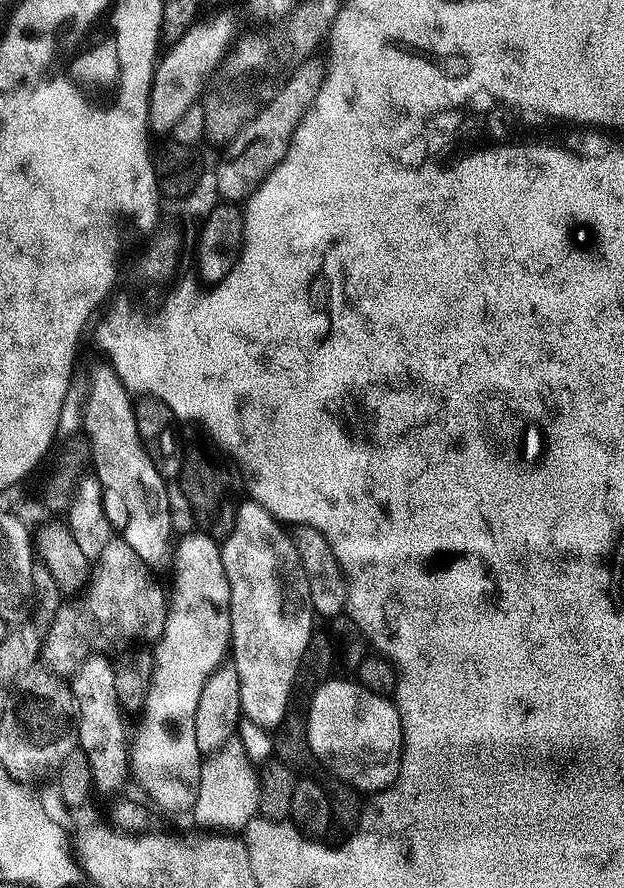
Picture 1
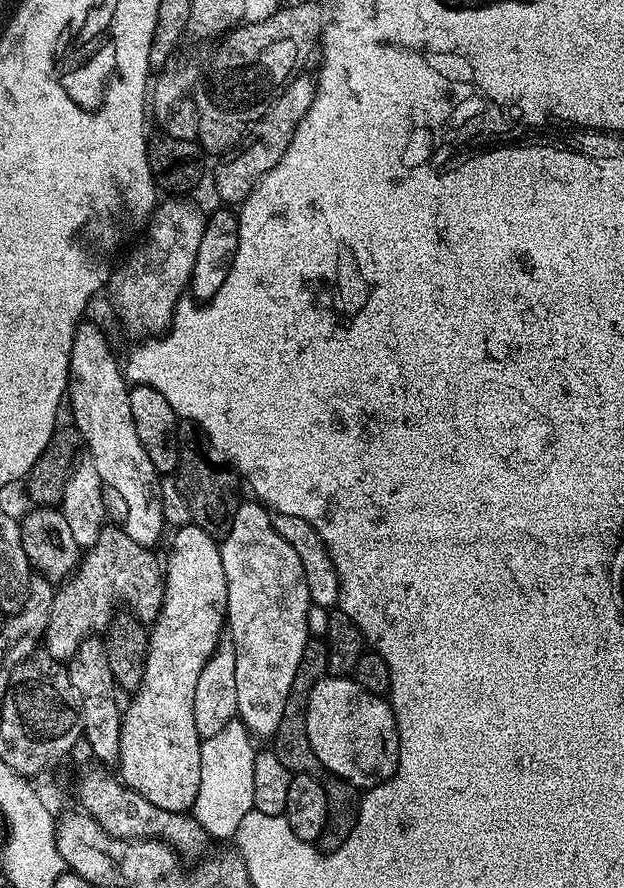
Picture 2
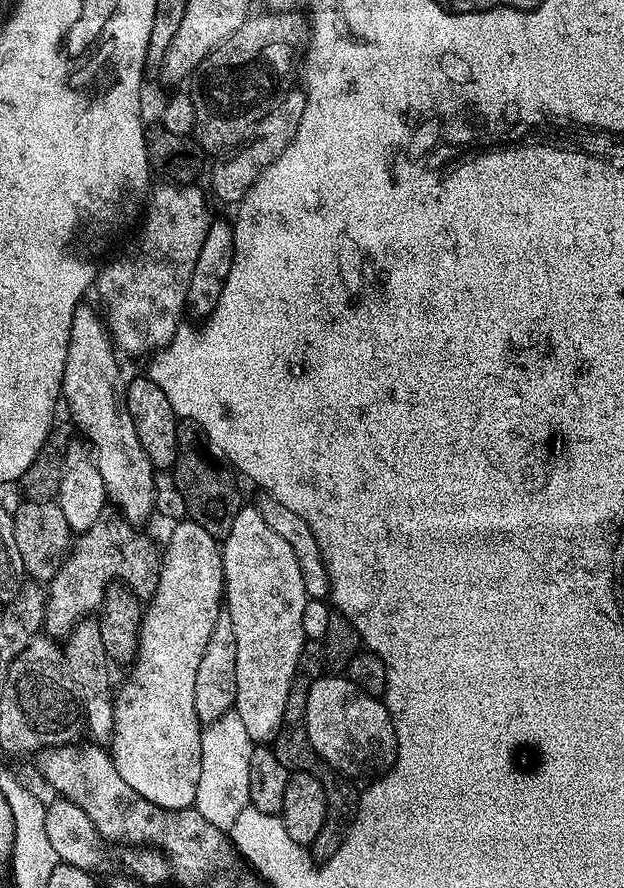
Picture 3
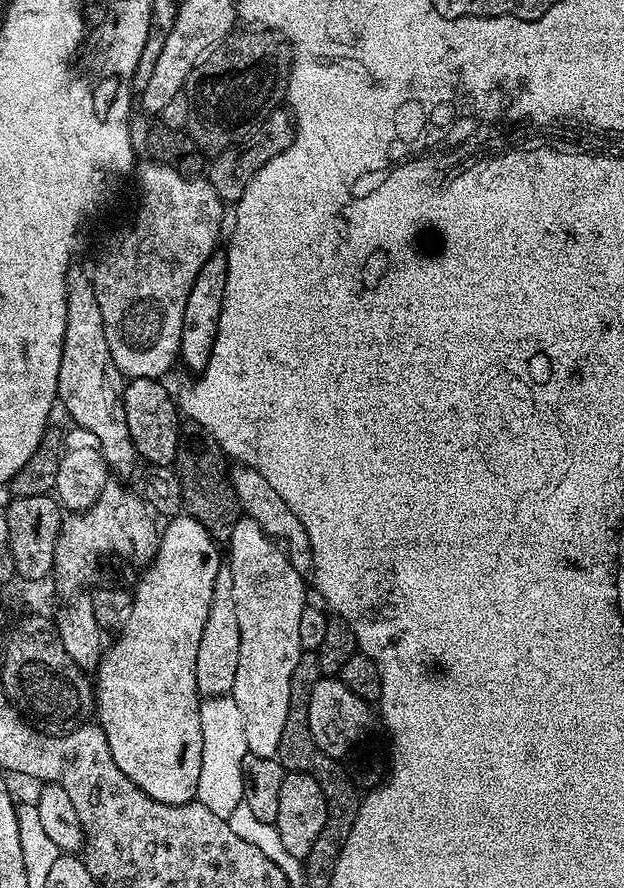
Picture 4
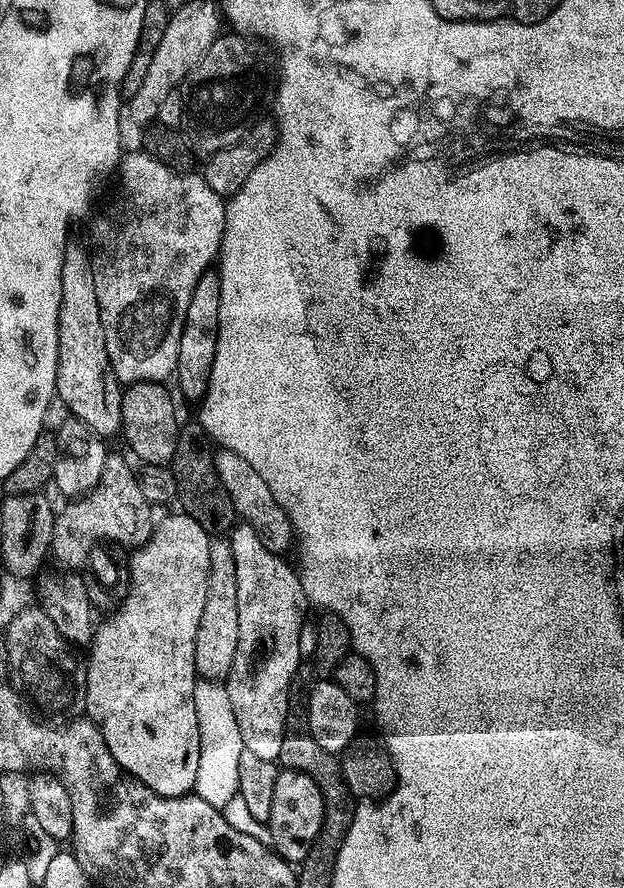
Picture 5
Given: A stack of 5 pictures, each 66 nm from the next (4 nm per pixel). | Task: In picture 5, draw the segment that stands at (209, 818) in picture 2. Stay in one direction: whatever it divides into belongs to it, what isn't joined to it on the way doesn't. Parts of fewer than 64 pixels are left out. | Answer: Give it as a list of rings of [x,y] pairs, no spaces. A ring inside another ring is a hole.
[[[212,680],[208,688],[204,688],[204,692],[200,692],[196,686],[194,702],[199,726],[197,743],[200,748],[193,791],[203,801],[209,802],[215,808],[223,809],[226,802],[237,795],[239,755],[244,749],[241,730],[238,729],[229,692],[223,683]]]

